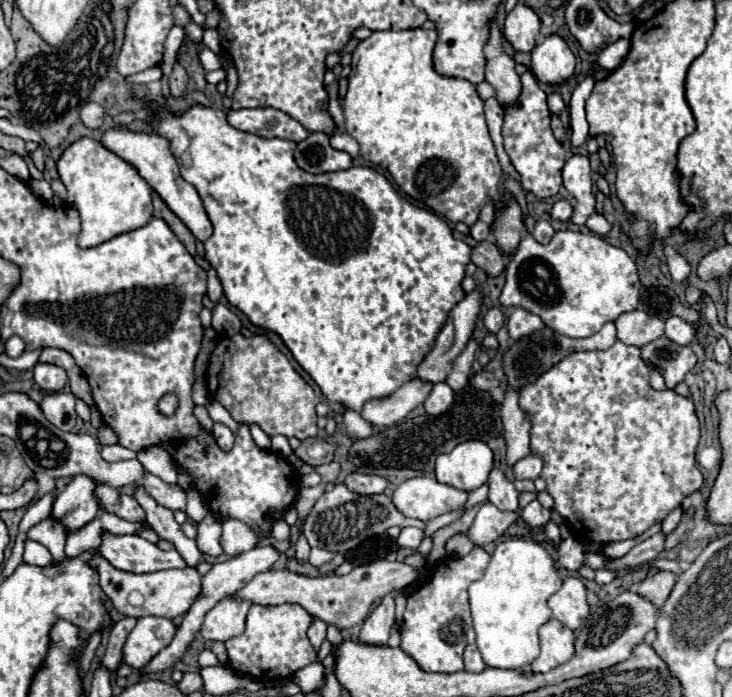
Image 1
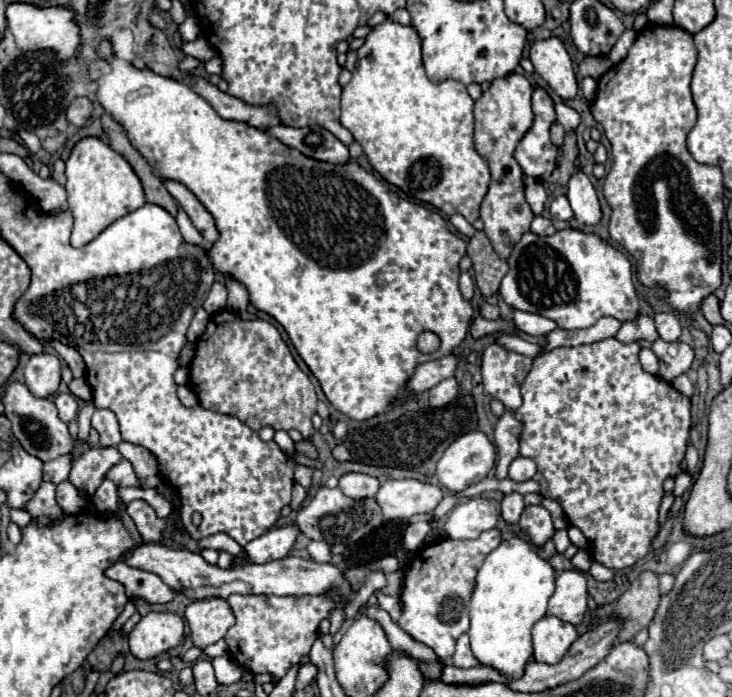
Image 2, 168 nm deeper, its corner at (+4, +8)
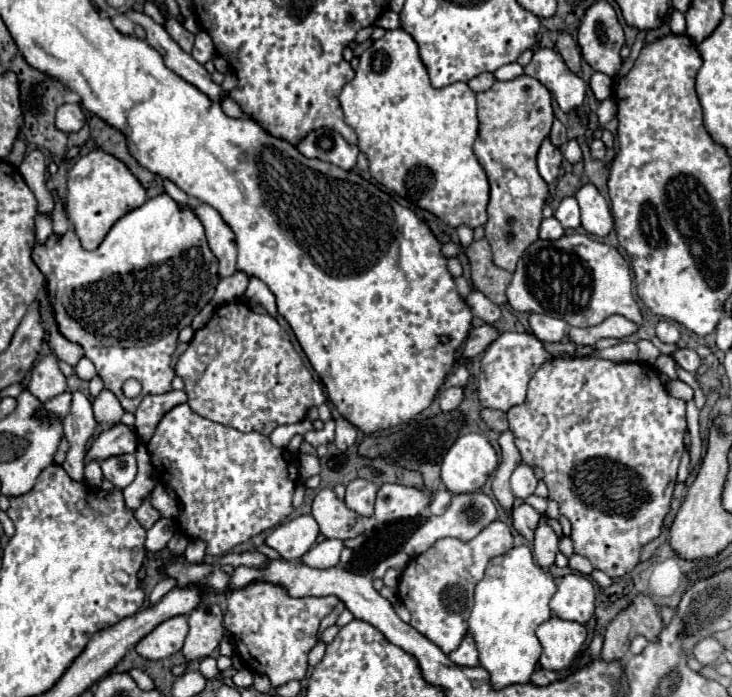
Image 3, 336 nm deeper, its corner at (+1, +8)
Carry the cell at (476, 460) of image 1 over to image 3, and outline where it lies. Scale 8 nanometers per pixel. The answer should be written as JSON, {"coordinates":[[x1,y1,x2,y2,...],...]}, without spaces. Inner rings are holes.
{"coordinates":[[482,434,460,436,442,462,442,482,452,494,476,492,496,470,496,450]]}

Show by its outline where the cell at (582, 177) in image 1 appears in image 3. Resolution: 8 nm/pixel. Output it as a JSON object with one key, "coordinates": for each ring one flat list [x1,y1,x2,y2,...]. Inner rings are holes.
{"coordinates":[[584,184,576,192,576,200,582,210,582,228,588,234,606,238,614,228,614,218,610,214,608,202,600,196,600,192,592,184]]}

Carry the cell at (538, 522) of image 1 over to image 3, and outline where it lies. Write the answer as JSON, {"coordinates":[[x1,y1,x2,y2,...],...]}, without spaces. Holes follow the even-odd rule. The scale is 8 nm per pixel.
{"coordinates":[[544,518,540,520,540,526,536,528,536,538,534,538,534,548,532,548,534,560,542,566,542,568,550,568,554,564,554,558,558,554,558,536,554,534,554,530,544,522]]}

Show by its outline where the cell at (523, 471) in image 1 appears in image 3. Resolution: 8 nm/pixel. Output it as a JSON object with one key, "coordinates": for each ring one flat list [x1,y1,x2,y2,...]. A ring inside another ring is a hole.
{"coordinates":[[520,464,510,478,512,494,520,500,526,500,528,496,532,496,536,490,536,484,538,484,538,480,536,480,536,476,528,464]]}

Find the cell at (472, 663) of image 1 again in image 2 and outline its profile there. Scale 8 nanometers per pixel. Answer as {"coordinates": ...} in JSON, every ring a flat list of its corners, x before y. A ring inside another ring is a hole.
{"coordinates":[[463,634,463,636,457,640,457,650,455,650,451,662,453,662,455,666,459,666,459,668,471,668,471,666,477,666,477,664,479,664,477,658,473,656,471,648,469,648,469,636,467,636,467,634]]}

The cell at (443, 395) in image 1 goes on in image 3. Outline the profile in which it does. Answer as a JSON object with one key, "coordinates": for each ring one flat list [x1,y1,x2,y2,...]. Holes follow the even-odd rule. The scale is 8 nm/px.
{"coordinates":[[446,388,440,396,438,396,438,402,440,402,440,408,444,412,450,412,450,410,456,410,460,406,464,398,464,392,462,388]]}

